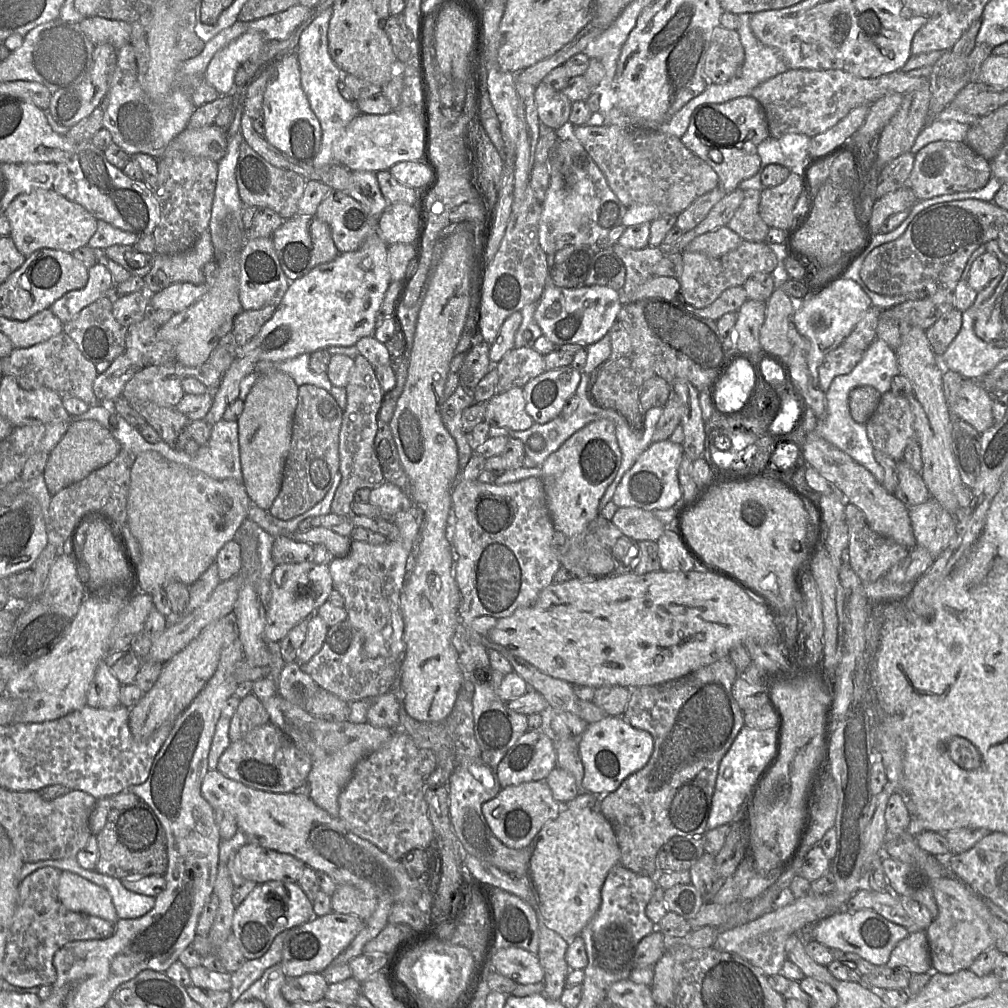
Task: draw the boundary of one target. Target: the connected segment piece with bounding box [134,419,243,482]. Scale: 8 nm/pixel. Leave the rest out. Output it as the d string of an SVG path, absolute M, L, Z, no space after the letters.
M222 419L216 423L212 427L208 442L204 446L200 446L195 454L188 454L184 451L176 450L164 441L155 444L152 443L152 449L145 447L139 452L134 453L138 456L141 452L152 450L160 453L169 461L185 466L194 473L205 474L214 479L231 478L238 482L243 482L238 438L238 423L236 421L230 422Z

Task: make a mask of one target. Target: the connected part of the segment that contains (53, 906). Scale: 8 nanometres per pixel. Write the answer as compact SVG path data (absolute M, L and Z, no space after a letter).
M44 867L28 875L19 884L16 908L3 960L2 976L8 984L22 988L53 985L57 978L53 957L60 948L69 942L102 940L114 934L114 924L96 916L70 911L60 902L58 897L60 876L60 870L53 867Z

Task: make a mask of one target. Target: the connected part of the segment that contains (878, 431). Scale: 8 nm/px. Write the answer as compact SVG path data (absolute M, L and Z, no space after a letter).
M885 392L866 429L875 449L895 461L902 460L907 444L915 438L914 416L907 397Z

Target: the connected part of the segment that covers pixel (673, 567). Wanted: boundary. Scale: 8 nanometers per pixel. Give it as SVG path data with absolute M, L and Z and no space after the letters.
M668 526L656 542L662 570L687 572L696 569L694 560L671 526Z

